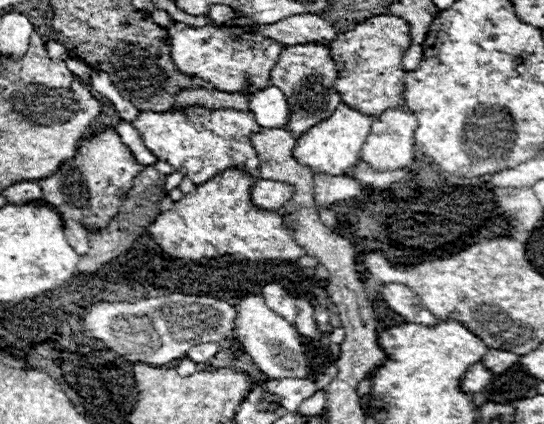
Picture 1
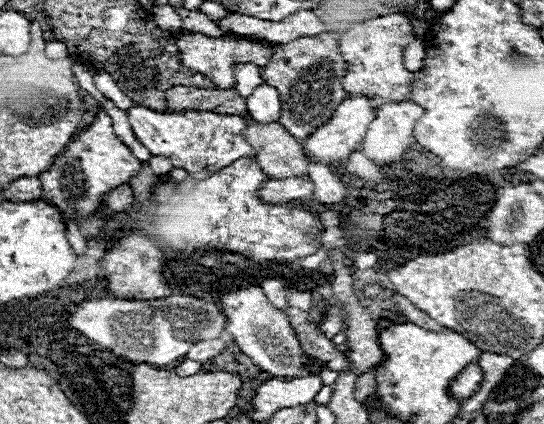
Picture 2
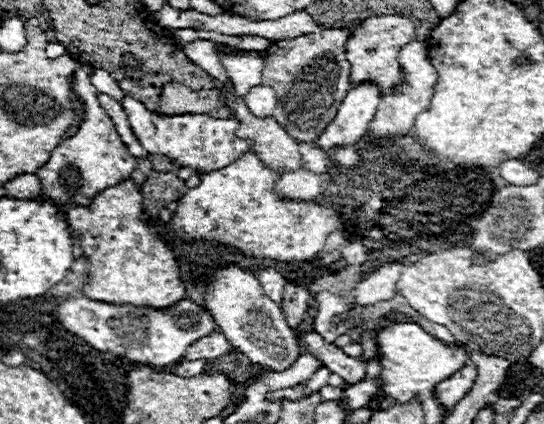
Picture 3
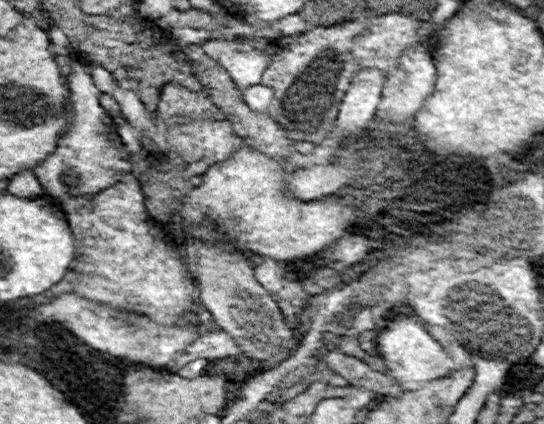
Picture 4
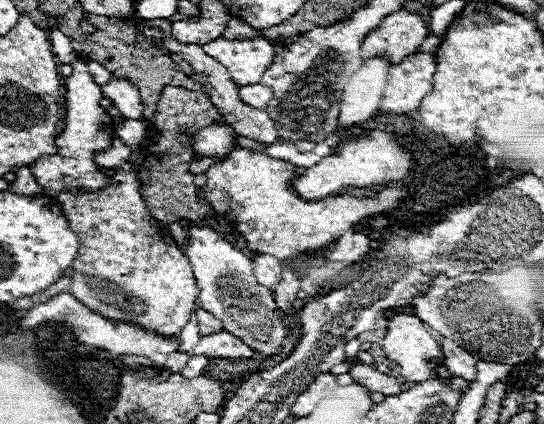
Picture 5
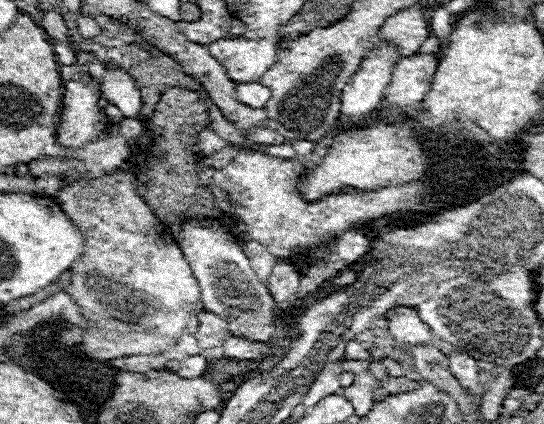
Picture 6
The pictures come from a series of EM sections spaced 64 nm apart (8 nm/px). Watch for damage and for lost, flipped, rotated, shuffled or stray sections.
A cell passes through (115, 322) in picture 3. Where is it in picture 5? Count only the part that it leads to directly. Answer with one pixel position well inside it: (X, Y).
(121, 339)

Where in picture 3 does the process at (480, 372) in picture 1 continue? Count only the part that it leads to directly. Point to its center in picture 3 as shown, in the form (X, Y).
(451, 391)

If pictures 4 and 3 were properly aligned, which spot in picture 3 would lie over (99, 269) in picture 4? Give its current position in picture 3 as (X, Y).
(99, 269)

